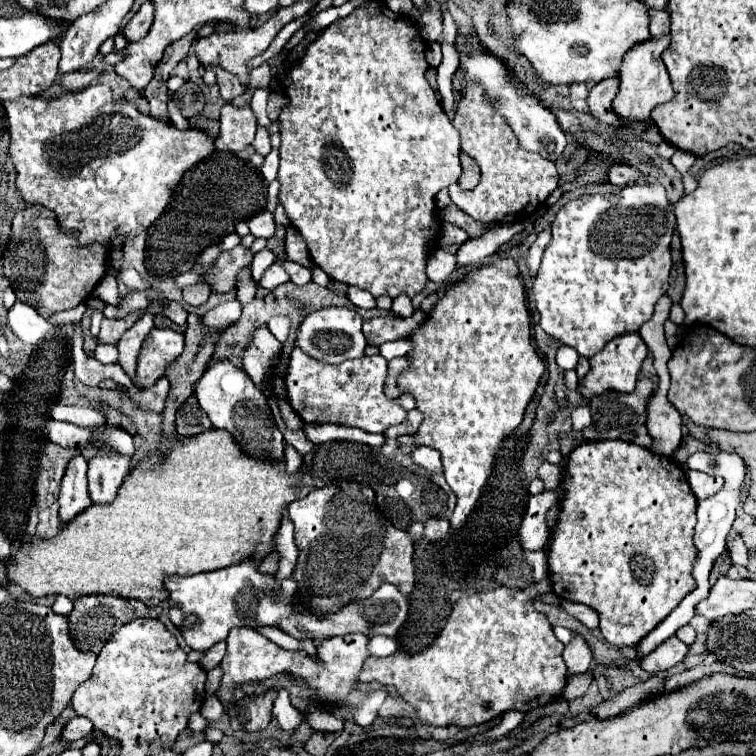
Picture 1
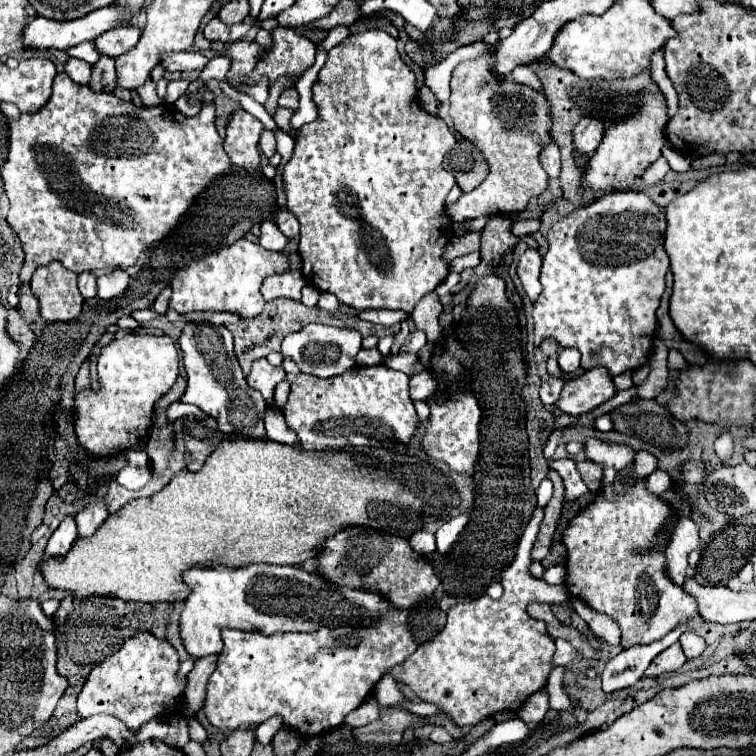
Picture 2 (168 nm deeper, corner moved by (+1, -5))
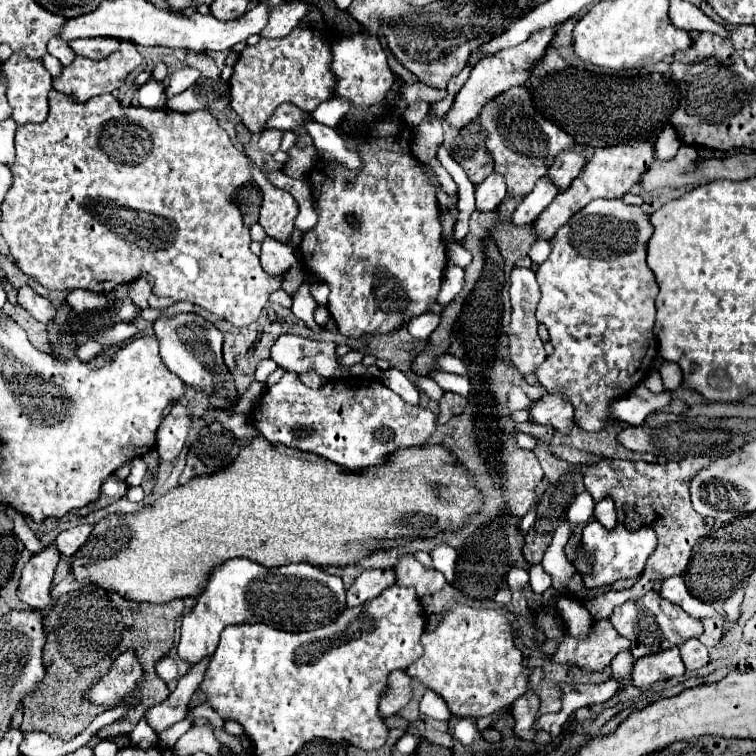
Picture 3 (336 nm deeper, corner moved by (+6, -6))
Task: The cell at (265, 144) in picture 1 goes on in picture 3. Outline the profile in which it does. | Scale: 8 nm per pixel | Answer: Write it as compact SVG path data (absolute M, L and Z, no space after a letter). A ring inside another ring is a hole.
M266 129L262 135L260 135L260 149L264 153L276 153L280 149L280 141L282 141L282 131L278 129Z

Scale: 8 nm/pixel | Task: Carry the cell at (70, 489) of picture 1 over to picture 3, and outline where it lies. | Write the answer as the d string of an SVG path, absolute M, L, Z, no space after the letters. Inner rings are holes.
M54 545L30 557L30 561L22 569L22 577L18 585L20 601L40 611L50 605L50 585L58 561L60 561L60 553L56 551Z

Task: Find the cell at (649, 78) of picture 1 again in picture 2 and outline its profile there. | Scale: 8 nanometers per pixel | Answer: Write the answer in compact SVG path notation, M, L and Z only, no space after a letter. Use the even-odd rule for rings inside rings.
M641 90L641 108L637 108L633 116L625 116L625 120L613 120L613 124L605 130L597 152L589 160L589 170L583 176L583 190L589 190L593 194L591 198L599 198L611 190L627 190L633 184L633 178L641 176L645 168L661 156L667 142L667 120L665 94L661 90Z

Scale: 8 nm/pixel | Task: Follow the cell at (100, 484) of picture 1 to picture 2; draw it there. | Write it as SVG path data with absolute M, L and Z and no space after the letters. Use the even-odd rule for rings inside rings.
M95 498L91 504L87 504L81 512L77 512L77 528L79 528L79 534L77 538L81 536L91 536L99 526L101 522L109 516L107 512L107 502L103 498Z

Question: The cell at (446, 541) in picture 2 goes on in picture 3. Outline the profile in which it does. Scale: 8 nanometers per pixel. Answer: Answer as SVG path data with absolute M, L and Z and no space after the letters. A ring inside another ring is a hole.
M438 545L438 547L432 551L434 569L440 571L450 585L452 585L452 581L454 581L456 559L458 559L458 553L456 553L452 547L448 547L448 545Z

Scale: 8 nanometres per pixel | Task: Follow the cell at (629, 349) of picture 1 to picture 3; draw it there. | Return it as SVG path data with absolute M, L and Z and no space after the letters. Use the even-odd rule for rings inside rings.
M546 393L542 399L532 401L526 411L530 413L530 421L536 425L550 425L562 433L568 433L574 427L572 405L562 401L556 393Z

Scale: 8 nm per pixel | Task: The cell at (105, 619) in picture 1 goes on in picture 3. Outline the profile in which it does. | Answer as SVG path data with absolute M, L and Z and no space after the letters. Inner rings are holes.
M94 583L62 595L50 615L44 617L46 645L42 649L42 661L46 677L38 689L34 689L34 693L28 693L24 699L24 721L20 729L24 733L46 731L62 741L74 739L92 723L96 715L104 711L104 705L94 705L86 699L90 687L96 685L104 673L108 673L118 655L124 651L134 651L144 669L144 677L138 689L122 701L122 705L132 709L128 709L128 713L119 719L119 728L108 725L98 731L98 737L108 739L114 737L114 733L117 736L119 733L131 733L146 709L150 705L162 703L170 693L168 685L154 673L154 665L174 647L174 625L182 613L182 599L172 599L170 603L162 605L136 603Z

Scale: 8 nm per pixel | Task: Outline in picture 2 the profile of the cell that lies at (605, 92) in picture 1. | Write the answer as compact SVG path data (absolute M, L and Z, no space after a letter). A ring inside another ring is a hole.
M583 116L581 122L573 128L575 152L581 152L587 158L591 158L595 148L601 144L603 130L605 130L605 120L599 120L595 116Z

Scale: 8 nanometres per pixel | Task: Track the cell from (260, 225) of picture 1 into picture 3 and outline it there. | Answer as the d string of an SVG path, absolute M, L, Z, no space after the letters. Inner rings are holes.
M266 237L262 243L260 263L268 275L284 277L292 267L302 265L302 257L300 257L300 251L296 247L290 247L290 245L280 243L272 237Z

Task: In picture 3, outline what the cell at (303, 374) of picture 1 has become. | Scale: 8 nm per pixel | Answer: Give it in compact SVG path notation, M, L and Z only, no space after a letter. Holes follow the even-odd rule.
M286 371L276 385L266 387L260 403L252 413L252 425L268 441L280 441L288 447L302 447L306 453L320 455L324 459L330 459L332 463L356 471L356 469L388 463L388 459L400 449L424 445L428 437L436 431L436 415L430 409L422 409L406 403L400 395L384 387L382 381L378 379L346 381L346 383L328 381L318 389L310 389L298 381L296 373Z

